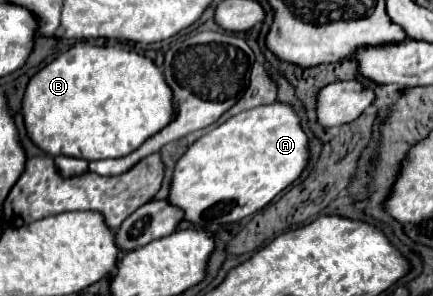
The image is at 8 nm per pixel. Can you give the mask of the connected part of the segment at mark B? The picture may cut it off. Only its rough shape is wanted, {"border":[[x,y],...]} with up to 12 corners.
{"border":[[76,43],[24,95],[48,155],[118,159],[174,119],[156,63]]}

